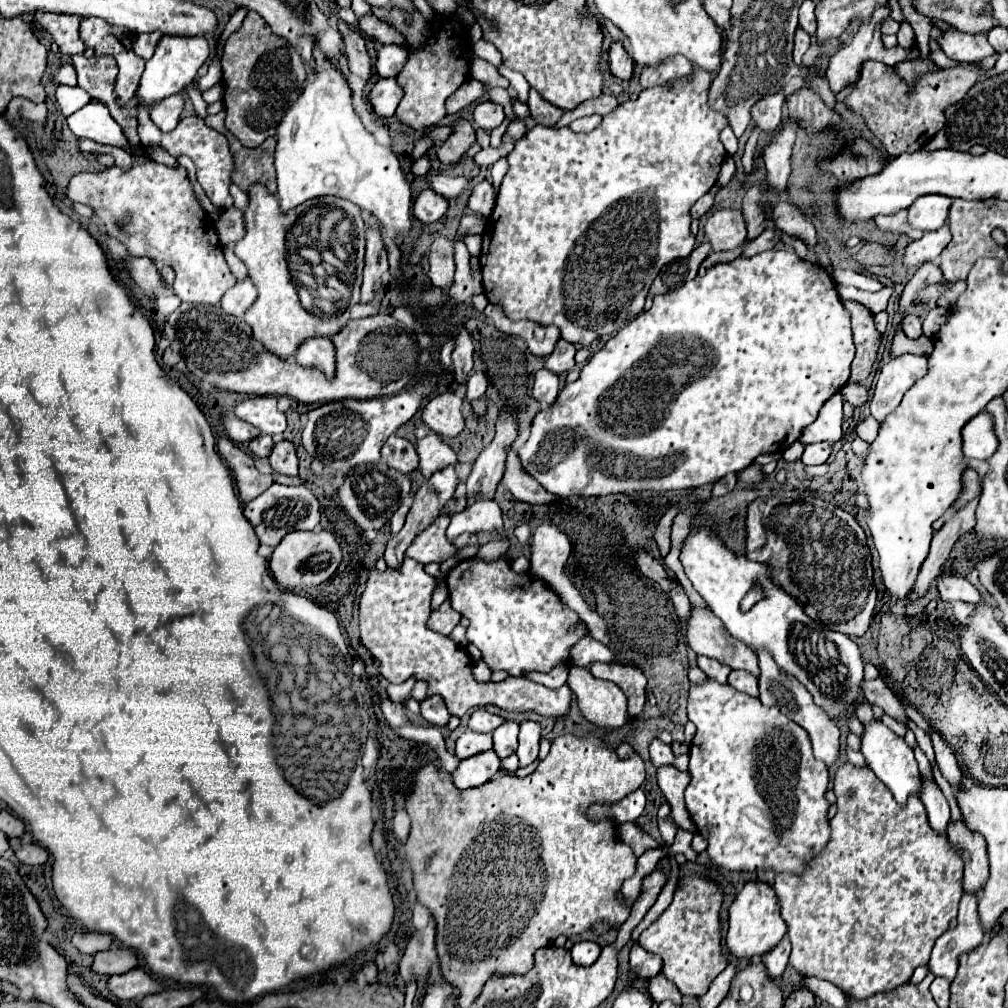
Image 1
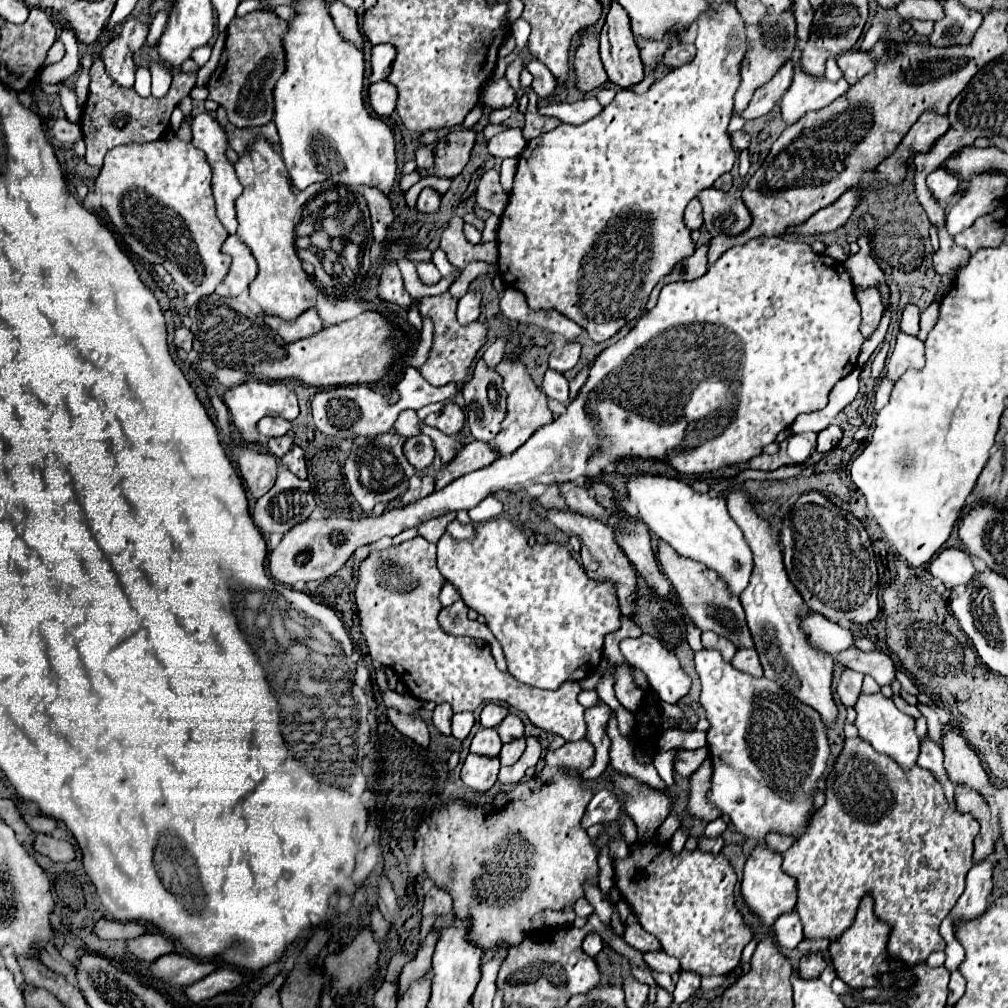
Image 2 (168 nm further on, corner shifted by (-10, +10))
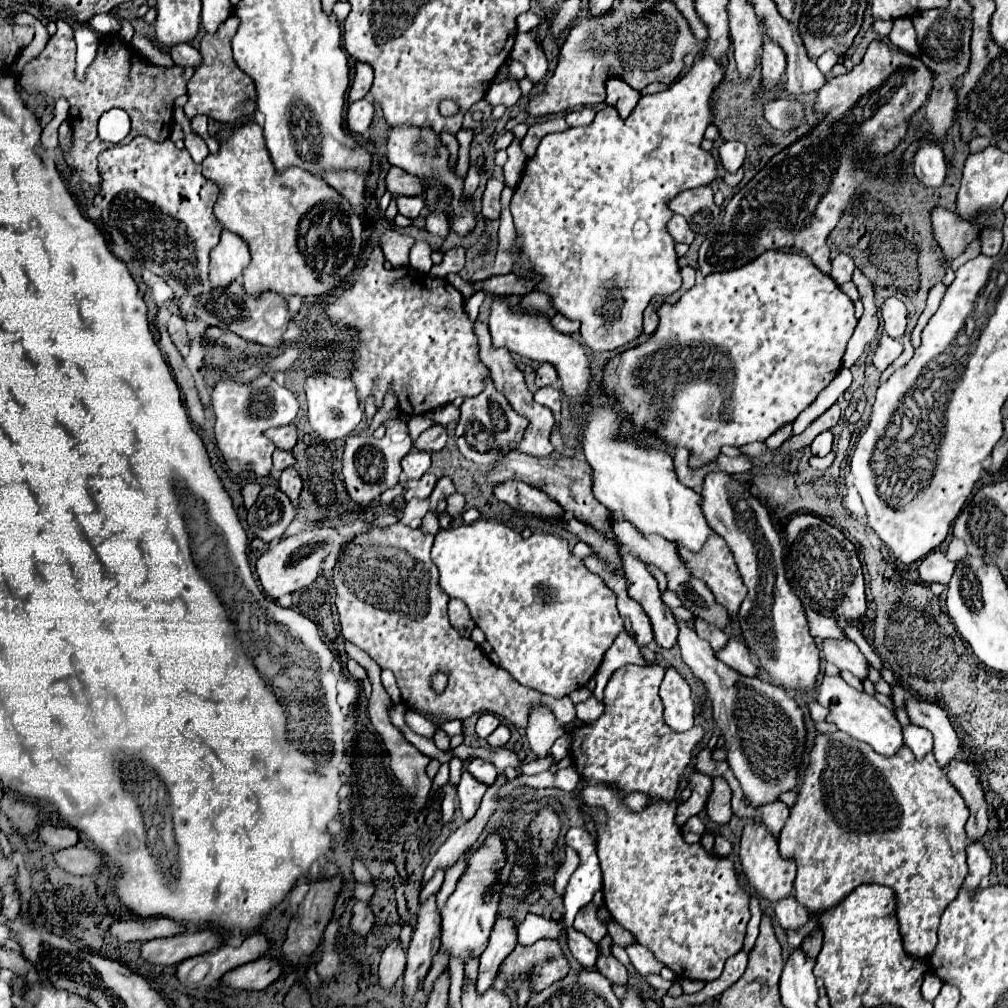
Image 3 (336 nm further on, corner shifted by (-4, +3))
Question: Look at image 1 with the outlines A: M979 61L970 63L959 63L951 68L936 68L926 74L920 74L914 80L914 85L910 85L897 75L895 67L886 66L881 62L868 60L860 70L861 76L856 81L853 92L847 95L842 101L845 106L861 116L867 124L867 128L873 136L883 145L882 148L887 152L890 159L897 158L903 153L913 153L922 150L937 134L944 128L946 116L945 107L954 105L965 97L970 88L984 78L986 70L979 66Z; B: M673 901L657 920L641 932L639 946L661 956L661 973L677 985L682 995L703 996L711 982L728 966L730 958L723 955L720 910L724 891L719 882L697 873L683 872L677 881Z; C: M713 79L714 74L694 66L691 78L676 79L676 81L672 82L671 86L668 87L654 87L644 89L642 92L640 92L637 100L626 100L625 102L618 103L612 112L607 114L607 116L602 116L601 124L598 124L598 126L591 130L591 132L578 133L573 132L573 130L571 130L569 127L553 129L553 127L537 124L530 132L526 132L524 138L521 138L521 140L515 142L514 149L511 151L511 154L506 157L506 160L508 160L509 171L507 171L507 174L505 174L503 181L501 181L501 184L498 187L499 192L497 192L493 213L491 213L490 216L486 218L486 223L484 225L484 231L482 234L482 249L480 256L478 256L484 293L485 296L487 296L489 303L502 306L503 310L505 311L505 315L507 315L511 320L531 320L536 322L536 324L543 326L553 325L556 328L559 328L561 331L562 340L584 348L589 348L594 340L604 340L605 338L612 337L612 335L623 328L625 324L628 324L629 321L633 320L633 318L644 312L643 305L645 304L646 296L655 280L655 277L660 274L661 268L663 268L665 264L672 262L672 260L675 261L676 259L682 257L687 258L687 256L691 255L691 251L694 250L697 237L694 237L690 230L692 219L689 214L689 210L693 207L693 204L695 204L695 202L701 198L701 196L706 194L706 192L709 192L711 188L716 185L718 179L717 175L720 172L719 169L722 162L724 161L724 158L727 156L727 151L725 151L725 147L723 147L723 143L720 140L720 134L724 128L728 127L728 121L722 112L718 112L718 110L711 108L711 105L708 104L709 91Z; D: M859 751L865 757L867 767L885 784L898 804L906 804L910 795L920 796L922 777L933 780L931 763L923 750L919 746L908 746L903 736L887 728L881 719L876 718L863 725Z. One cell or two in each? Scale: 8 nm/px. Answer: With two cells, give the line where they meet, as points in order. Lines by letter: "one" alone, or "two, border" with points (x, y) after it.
A: one
B: one
C: one
D: two, border (913, 748), (913, 756), (919, 773), (922, 776)

